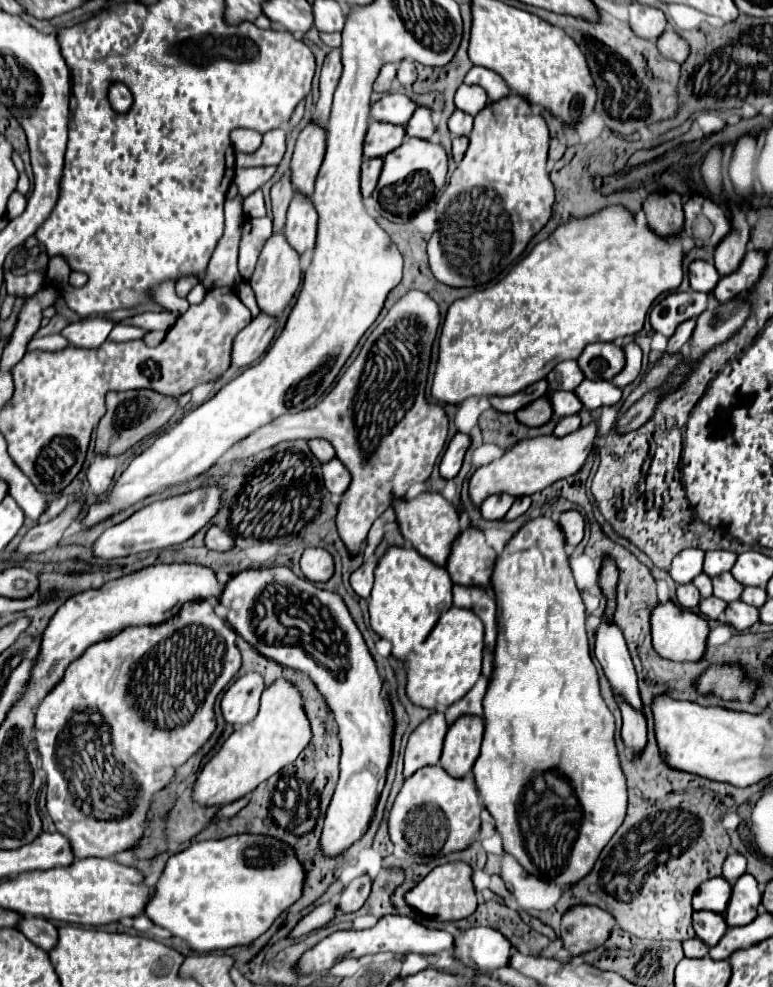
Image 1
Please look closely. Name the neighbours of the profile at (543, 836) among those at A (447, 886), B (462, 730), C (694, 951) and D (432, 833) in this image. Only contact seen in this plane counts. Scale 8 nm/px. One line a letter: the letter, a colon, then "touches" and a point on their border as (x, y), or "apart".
A: apart
B: touches (480, 746)
C: apart
D: touches (475, 783)

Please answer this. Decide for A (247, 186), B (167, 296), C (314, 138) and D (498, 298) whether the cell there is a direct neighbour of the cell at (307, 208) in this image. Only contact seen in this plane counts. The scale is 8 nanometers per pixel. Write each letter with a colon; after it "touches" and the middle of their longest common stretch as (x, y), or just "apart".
A: apart
B: apart
C: touches (302, 197)
D: apart

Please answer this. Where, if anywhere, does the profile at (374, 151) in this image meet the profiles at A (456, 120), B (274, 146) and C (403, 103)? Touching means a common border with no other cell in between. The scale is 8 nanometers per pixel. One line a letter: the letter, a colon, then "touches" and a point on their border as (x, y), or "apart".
A: apart
B: apart
C: touches (387, 122)

